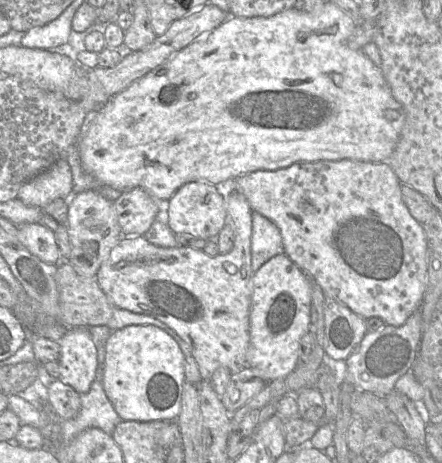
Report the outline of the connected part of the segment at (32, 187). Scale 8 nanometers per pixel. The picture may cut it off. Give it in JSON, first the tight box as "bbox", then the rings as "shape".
{"bbox":[17,158,72,207],"shape":[[[62,158],[25,183],[20,188],[17,198],[25,205],[44,207],[55,199],[70,199],[72,195],[71,167],[67,159]]]}

